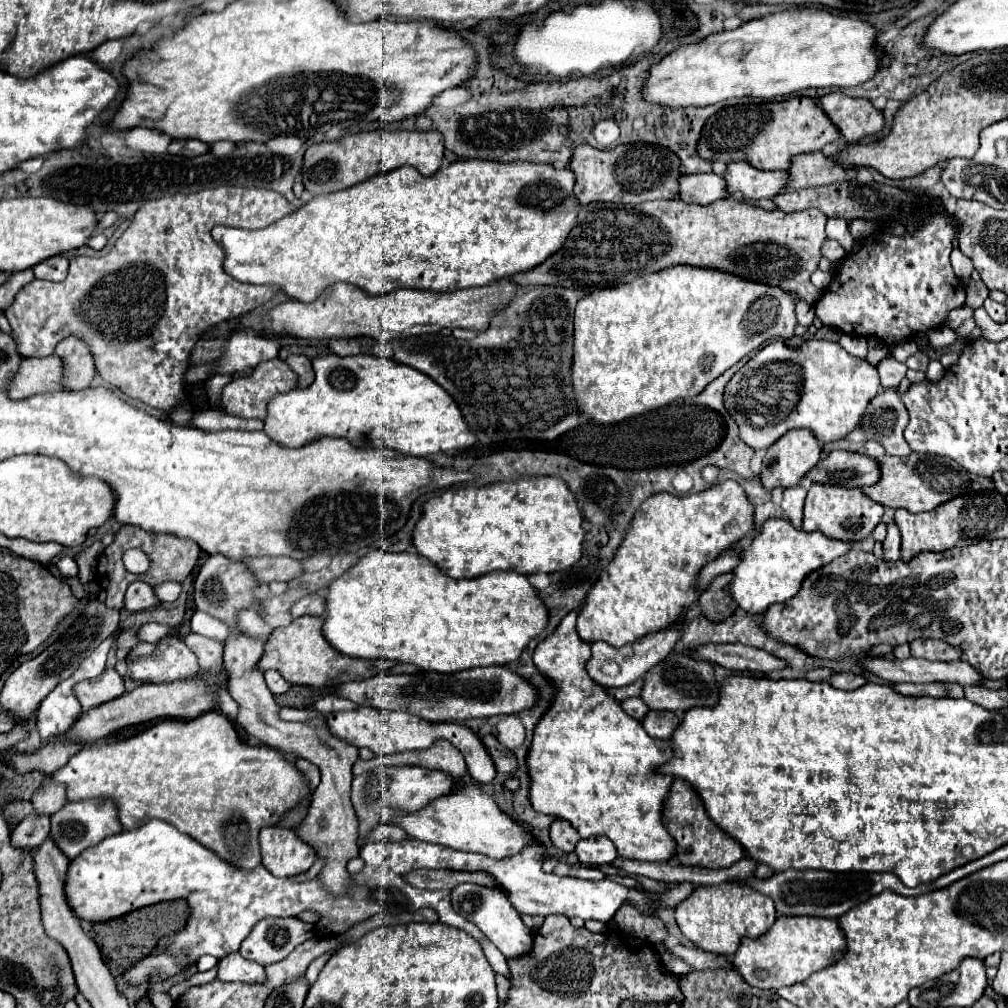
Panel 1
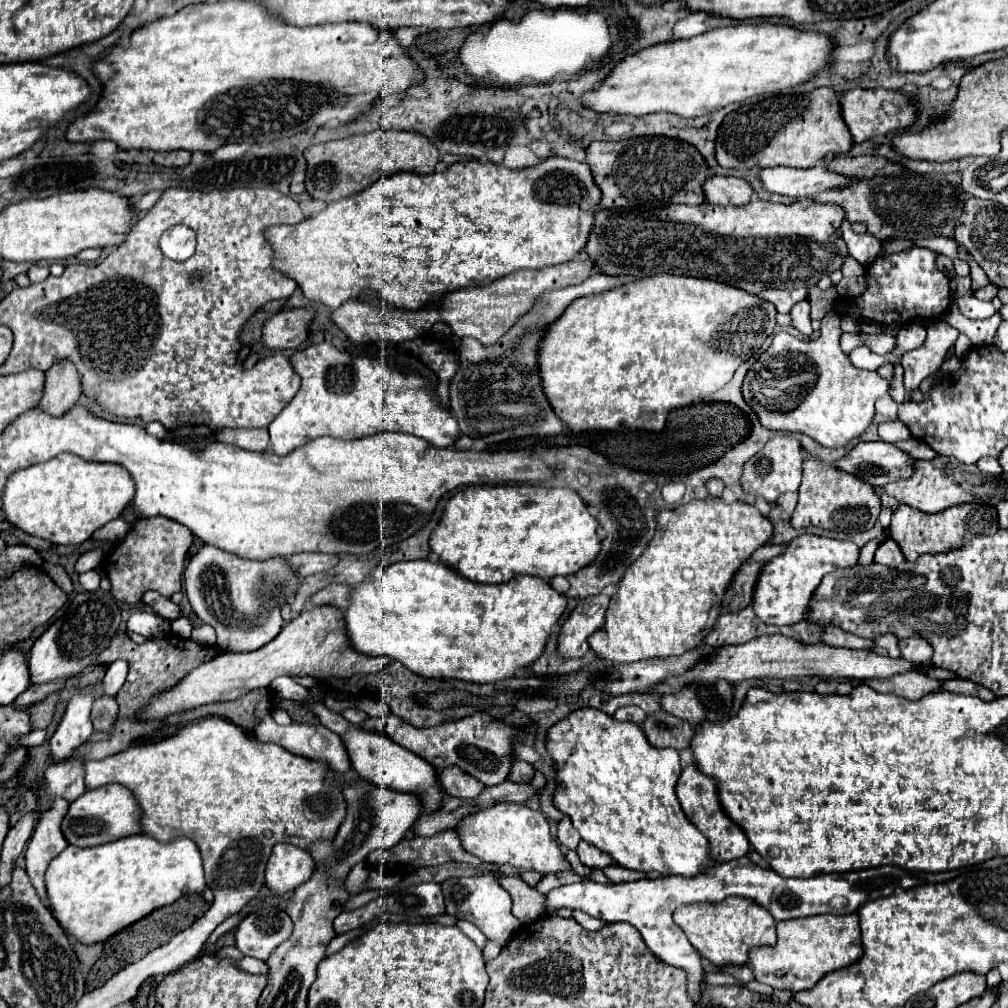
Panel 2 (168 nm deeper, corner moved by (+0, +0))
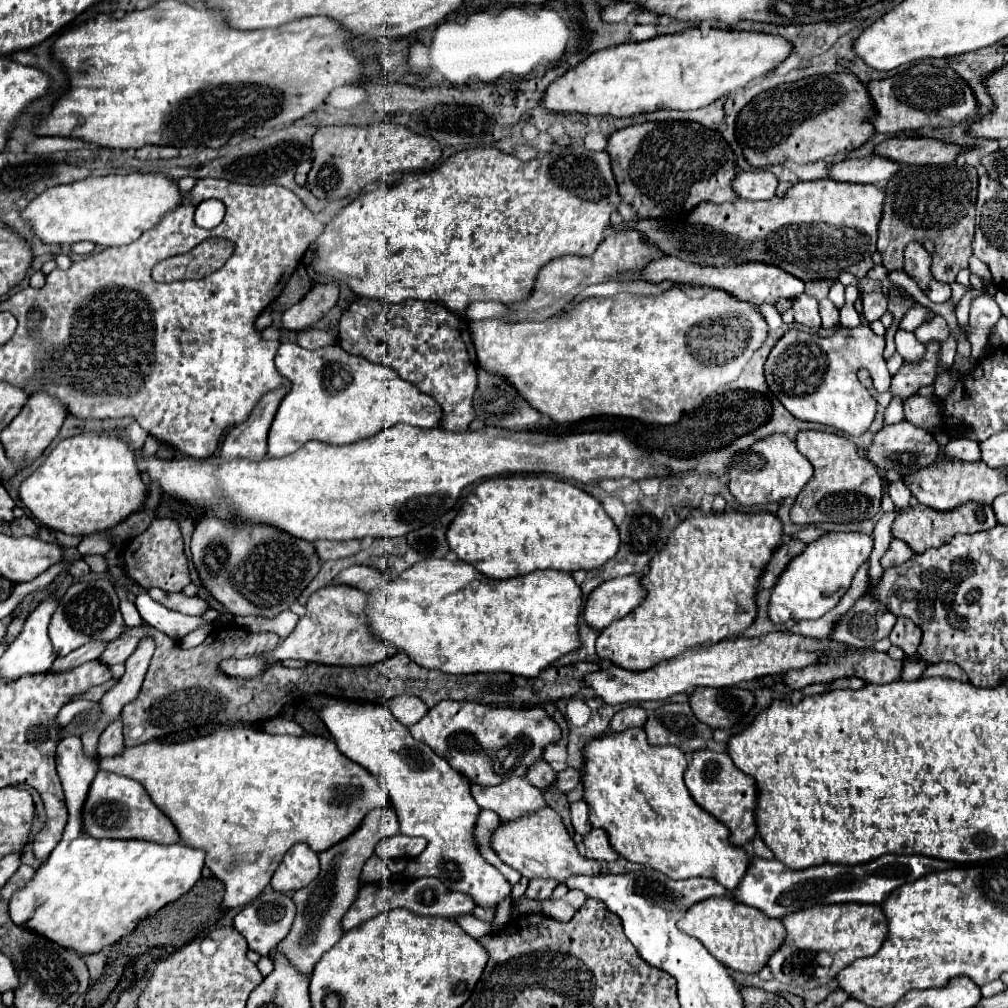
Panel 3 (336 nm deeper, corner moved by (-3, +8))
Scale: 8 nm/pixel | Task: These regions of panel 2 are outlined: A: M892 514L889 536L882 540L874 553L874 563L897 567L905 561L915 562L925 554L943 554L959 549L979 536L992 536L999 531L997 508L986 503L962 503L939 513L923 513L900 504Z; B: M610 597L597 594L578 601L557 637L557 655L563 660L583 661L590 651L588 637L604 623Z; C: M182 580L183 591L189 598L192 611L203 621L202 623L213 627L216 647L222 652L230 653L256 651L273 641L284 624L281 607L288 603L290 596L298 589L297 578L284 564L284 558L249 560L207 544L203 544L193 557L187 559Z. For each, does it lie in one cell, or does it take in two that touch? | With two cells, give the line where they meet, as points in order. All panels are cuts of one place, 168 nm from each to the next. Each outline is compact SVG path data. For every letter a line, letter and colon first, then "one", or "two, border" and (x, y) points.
A: two, border (888, 536), (898, 545), (906, 560)
B: one
C: one

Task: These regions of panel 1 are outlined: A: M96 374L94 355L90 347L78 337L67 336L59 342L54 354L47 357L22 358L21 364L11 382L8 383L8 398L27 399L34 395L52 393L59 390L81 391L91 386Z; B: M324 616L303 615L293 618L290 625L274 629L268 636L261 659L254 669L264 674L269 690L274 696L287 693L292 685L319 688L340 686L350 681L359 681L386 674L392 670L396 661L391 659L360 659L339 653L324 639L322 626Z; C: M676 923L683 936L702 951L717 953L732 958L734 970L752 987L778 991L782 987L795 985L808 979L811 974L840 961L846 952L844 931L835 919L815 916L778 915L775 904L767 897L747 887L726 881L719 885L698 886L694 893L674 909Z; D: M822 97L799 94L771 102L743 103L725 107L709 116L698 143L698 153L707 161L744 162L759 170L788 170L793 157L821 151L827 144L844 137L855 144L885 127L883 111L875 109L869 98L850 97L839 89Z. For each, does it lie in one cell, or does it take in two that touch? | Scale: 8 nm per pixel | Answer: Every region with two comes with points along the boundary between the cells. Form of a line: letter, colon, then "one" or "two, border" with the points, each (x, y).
A: two, border (54, 354), (61, 360), (64, 366), (64, 374), (61, 378), (62, 389)
B: two, border (263, 673), (266, 670), (274, 669), (292, 684)
C: two, border (778, 915), (774, 923), (758, 938), (746, 937), (732, 957)
D: two, border (818, 97), (819, 105), (842, 136)

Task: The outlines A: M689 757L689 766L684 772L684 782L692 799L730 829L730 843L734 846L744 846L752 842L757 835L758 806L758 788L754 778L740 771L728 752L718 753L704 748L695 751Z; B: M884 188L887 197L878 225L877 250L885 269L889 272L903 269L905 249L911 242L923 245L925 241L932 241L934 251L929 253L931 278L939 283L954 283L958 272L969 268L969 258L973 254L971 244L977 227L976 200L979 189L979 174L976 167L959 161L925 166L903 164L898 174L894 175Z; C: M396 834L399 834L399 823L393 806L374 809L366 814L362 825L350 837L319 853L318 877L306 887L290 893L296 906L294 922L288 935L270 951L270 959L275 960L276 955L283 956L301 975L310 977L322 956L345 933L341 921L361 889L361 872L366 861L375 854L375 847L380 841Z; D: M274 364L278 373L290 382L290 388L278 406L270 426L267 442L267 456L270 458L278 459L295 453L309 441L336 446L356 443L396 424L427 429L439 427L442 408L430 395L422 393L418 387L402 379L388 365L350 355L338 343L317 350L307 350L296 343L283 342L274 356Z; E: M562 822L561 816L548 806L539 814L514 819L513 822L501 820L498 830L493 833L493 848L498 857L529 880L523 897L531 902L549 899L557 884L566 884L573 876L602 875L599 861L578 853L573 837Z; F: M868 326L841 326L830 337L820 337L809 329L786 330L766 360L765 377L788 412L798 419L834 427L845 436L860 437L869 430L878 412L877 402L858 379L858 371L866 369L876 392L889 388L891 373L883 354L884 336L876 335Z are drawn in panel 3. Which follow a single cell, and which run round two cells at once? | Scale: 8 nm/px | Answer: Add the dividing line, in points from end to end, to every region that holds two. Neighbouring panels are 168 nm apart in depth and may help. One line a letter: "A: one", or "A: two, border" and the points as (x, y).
A: one
B: one
C: one
D: one
E: two, border (529, 880), (532, 878), (546, 878), (556, 884)
F: one

